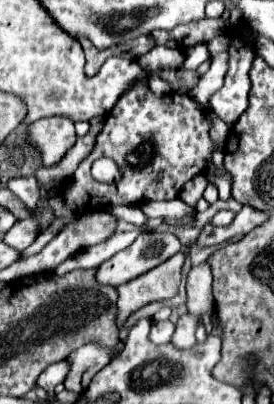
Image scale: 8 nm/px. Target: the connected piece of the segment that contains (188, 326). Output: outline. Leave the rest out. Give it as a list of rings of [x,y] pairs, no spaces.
[[[190,314],[180,316],[180,320],[176,324],[176,332],[172,336],[172,344],[176,348],[192,348],[192,344],[196,342],[196,338],[194,338],[196,322],[198,322],[196,316],[190,316]]]

